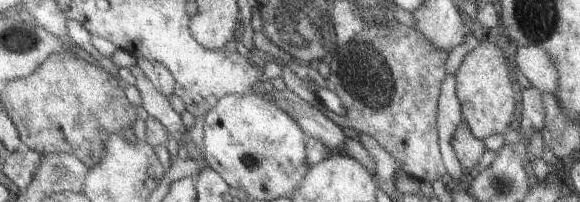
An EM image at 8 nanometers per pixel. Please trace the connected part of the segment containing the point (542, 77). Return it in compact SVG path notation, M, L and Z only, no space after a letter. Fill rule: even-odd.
M535 45L519 47L514 58L518 74L523 80L542 94L555 94L560 74L546 50Z

